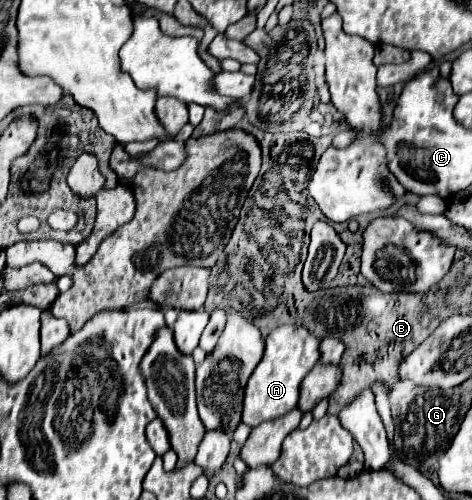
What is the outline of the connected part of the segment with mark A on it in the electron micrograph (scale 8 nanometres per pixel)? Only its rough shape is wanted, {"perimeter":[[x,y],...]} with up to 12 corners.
{"perimeter":[[276,327],[244,393],[256,427],[298,405],[320,359],[306,327]]}

